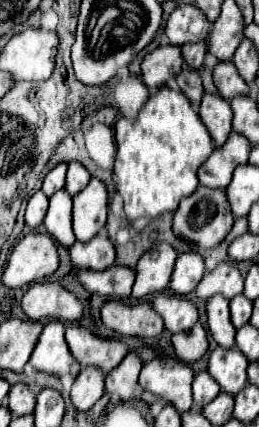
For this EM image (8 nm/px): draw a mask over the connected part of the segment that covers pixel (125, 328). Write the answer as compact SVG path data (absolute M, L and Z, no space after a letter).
M108 299L102 305L100 317L108 329L114 329L124 337L130 337L130 335L156 337L164 329L162 317L146 301L138 305L128 305L118 299Z

